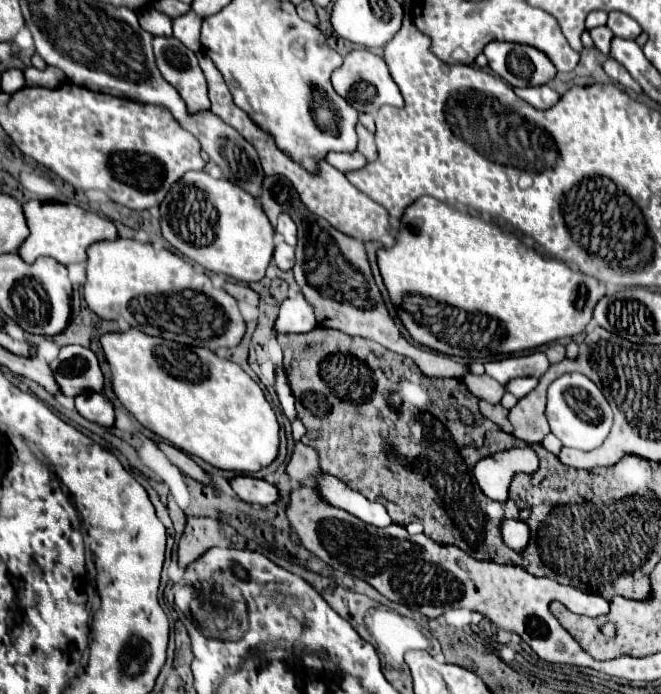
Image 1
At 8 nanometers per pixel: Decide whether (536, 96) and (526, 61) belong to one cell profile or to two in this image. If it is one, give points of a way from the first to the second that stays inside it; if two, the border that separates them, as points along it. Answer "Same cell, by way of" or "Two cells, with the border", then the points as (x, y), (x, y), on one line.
Two cells, with the border (513, 88), (526, 88), (531, 86), (545, 85), (548, 83)

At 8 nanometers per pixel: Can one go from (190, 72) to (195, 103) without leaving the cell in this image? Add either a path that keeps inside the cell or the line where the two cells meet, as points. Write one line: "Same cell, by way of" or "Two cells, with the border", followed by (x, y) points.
Same cell, by way of (186, 88)

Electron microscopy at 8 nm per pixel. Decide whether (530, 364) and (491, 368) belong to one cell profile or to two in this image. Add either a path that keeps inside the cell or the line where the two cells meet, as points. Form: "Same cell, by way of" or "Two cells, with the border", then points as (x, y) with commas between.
Same cell, by way of (511, 365)

